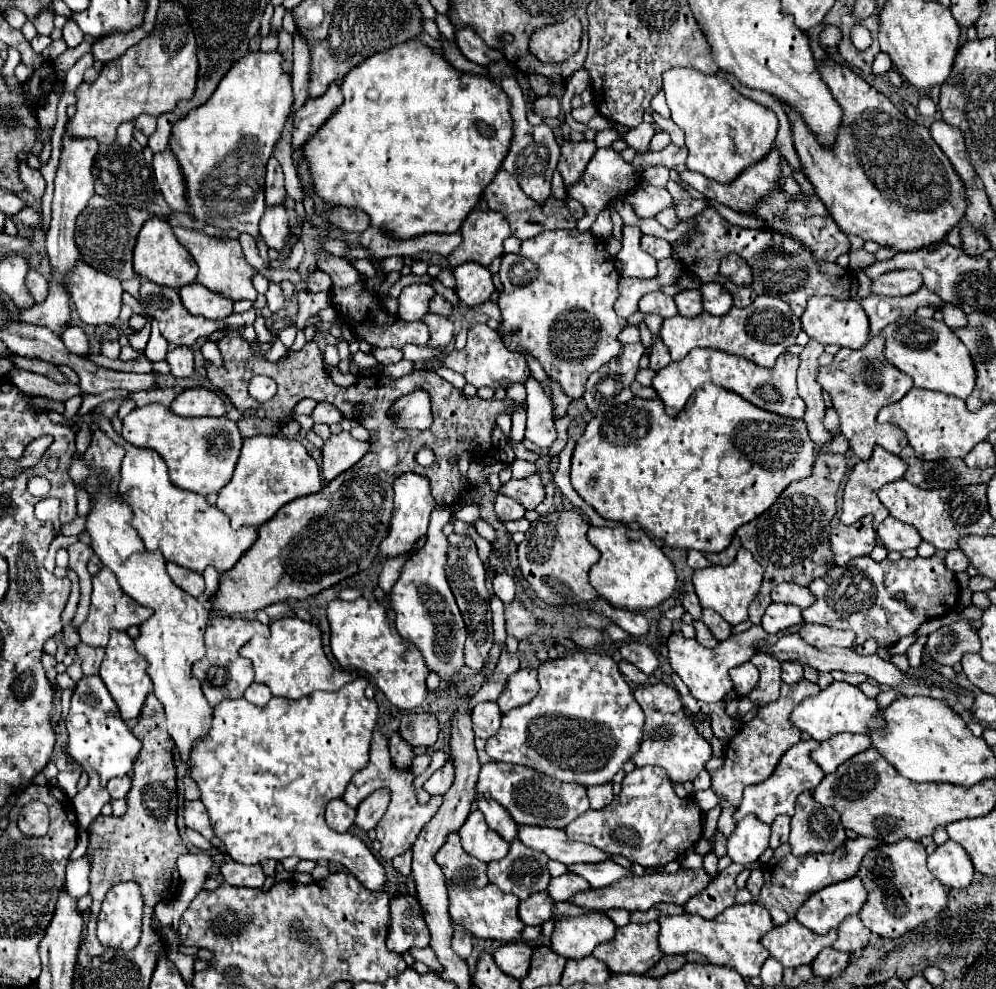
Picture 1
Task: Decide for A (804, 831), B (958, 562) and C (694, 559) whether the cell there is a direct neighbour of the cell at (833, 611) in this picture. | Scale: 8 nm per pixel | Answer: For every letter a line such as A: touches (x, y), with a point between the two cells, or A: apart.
A: apart
B: touches (948, 567)
C: apart

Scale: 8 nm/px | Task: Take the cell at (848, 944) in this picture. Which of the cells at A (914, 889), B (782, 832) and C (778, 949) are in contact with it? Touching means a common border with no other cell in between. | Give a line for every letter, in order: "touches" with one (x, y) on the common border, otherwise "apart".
A: touches (864, 924)
B: apart
C: touches (836, 937)

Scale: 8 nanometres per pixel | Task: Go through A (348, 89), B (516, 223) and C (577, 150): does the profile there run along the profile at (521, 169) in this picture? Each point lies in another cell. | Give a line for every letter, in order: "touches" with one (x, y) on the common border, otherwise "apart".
A: touches (511, 120)
B: touches (520, 186)
C: touches (559, 155)

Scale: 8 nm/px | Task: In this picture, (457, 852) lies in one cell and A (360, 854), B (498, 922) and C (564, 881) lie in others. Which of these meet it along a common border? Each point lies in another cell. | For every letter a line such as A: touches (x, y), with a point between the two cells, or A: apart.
A: apart
B: touches (469, 888)
C: apart

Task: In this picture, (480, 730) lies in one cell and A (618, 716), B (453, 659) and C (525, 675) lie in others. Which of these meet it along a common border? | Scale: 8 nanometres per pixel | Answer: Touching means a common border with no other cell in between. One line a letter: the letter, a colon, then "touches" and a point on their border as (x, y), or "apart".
A: touches (498, 728)
B: apart
C: touches (499, 707)

